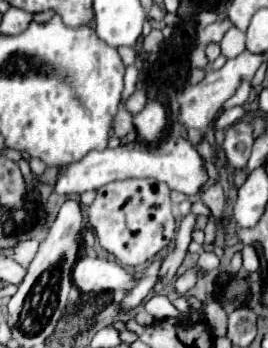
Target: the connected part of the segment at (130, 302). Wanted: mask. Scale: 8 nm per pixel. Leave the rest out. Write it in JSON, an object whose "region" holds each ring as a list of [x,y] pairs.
{"region":[[[152,275],[152,277],[142,277],[140,279],[140,283],[120,301],[120,305],[122,305],[122,309],[134,309],[134,307],[138,307],[140,303],[144,303],[144,299],[152,293],[152,289],[154,289],[154,285],[158,283],[158,275]]]}

